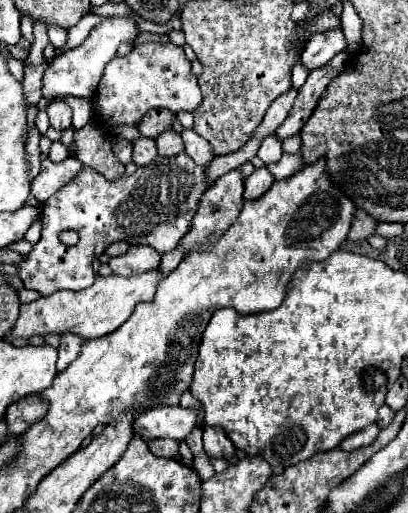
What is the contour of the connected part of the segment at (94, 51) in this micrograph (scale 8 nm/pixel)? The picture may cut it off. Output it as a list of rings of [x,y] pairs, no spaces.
[[[119,16],[105,18],[99,26],[95,26],[91,30],[91,34],[87,36],[87,40],[81,46],[59,54],[49,64],[49,68],[43,74],[43,88],[41,88],[43,98],[53,100],[53,98],[59,98],[59,96],[79,96],[79,98],[93,96],[95,90],[97,90],[97,84],[101,80],[103,68],[109,60],[113,60],[113,56],[117,54],[119,44],[121,42],[133,44],[137,34],[139,34],[139,30],[137,30],[133,20],[125,20],[125,18],[119,18]]]

